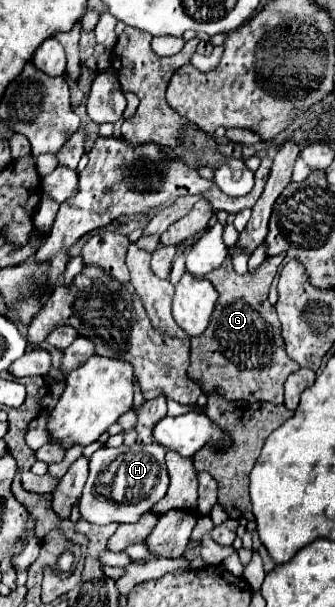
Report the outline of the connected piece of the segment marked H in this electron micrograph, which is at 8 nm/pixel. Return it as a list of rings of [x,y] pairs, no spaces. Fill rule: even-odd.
[[[157,443],[101,447],[99,451],[95,451],[89,461],[89,479],[79,501],[83,519],[95,525],[135,523],[167,493],[169,475],[165,469],[165,451],[167,449]]]

